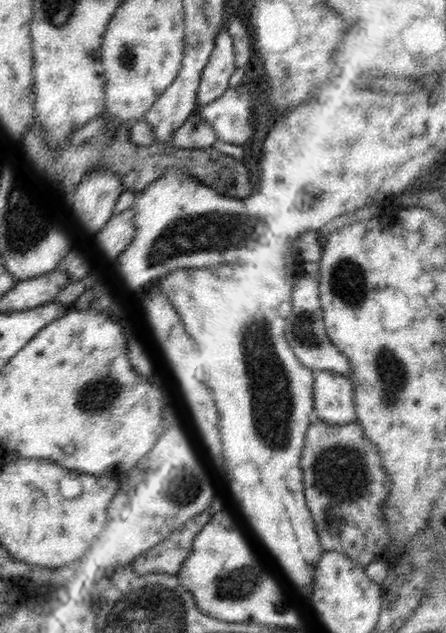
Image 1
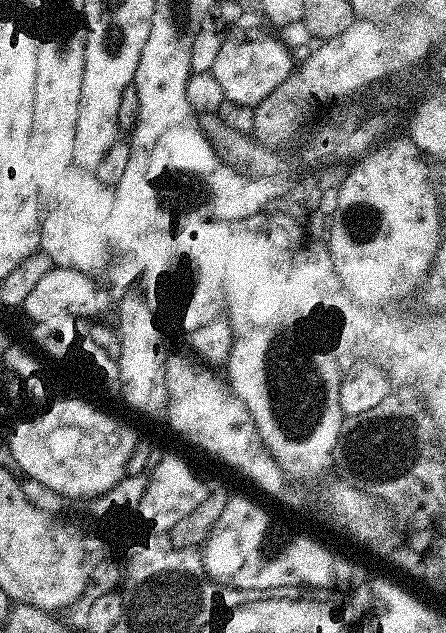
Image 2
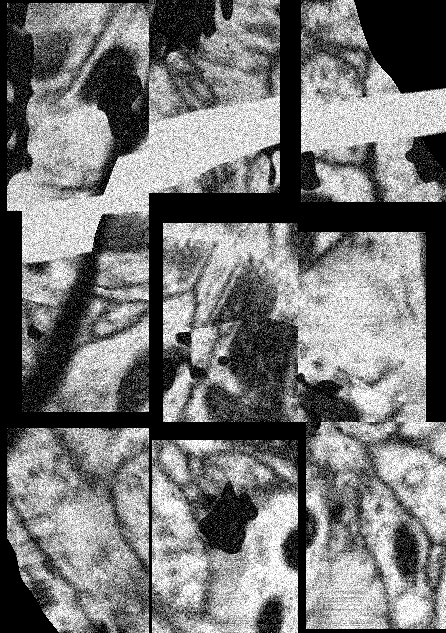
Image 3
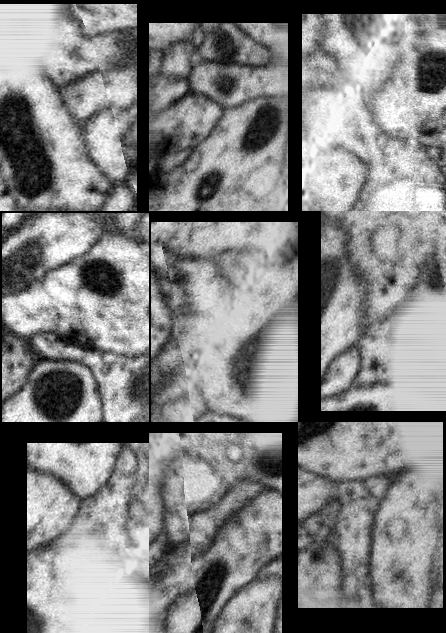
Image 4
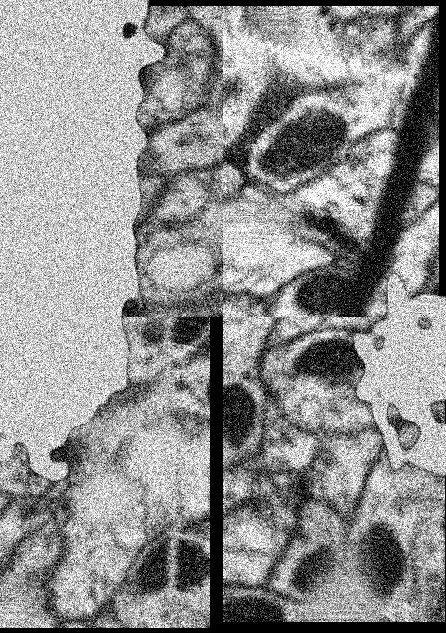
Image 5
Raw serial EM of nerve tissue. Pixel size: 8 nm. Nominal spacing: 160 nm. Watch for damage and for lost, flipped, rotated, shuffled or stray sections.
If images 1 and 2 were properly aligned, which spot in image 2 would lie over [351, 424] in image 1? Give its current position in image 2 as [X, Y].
[381, 404]

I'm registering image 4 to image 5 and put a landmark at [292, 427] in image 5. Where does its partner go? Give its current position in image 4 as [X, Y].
[323, 465]

